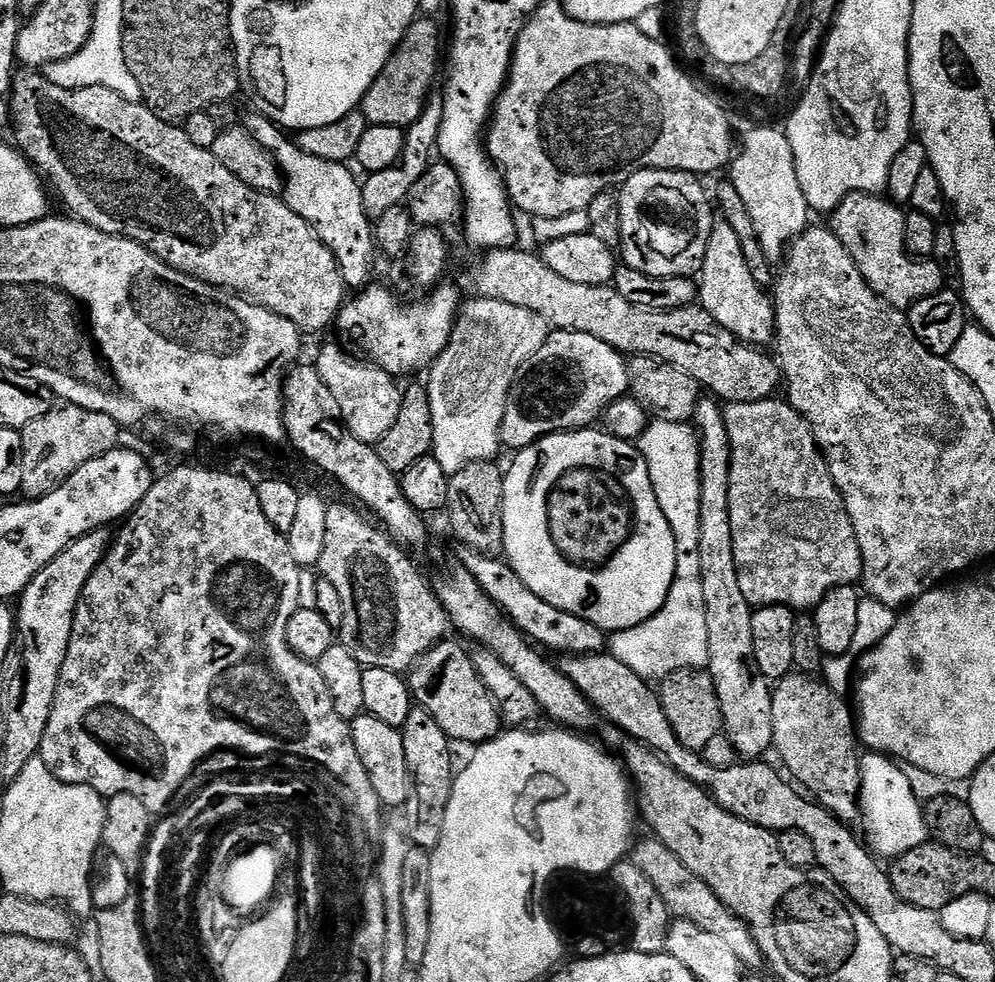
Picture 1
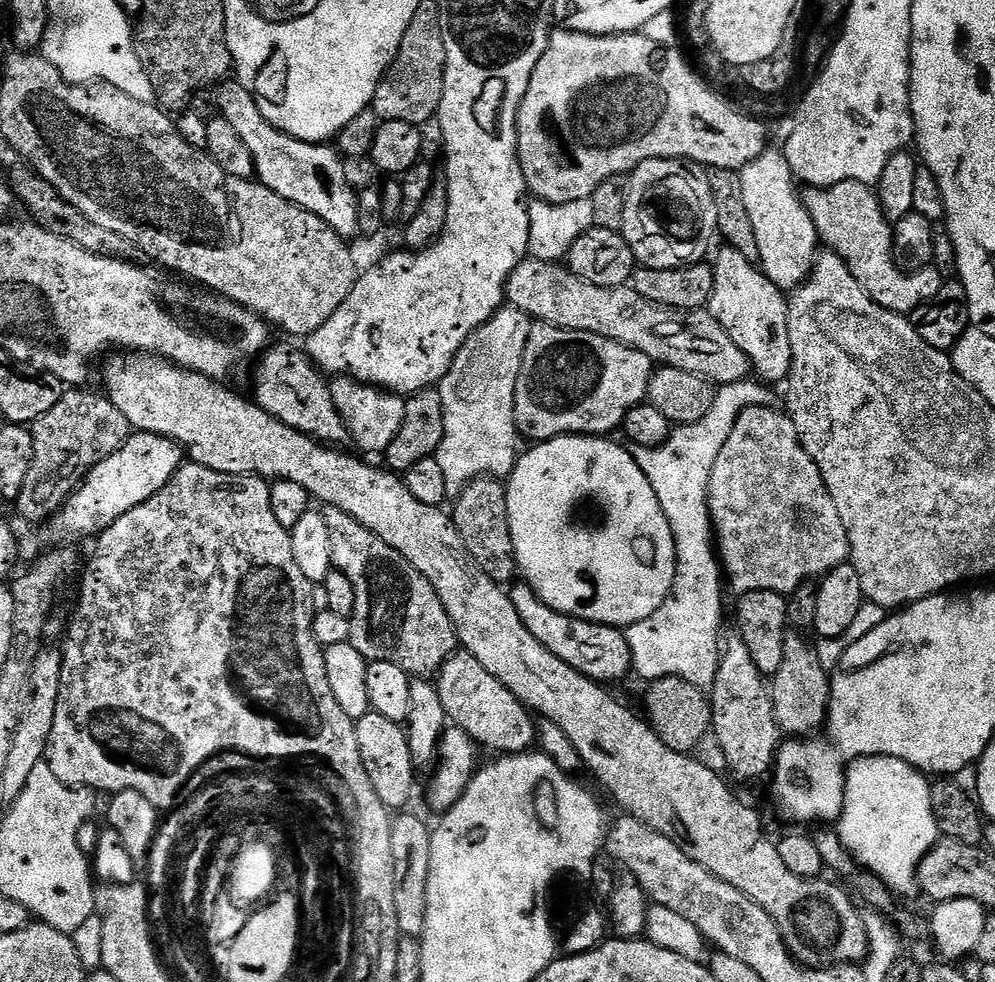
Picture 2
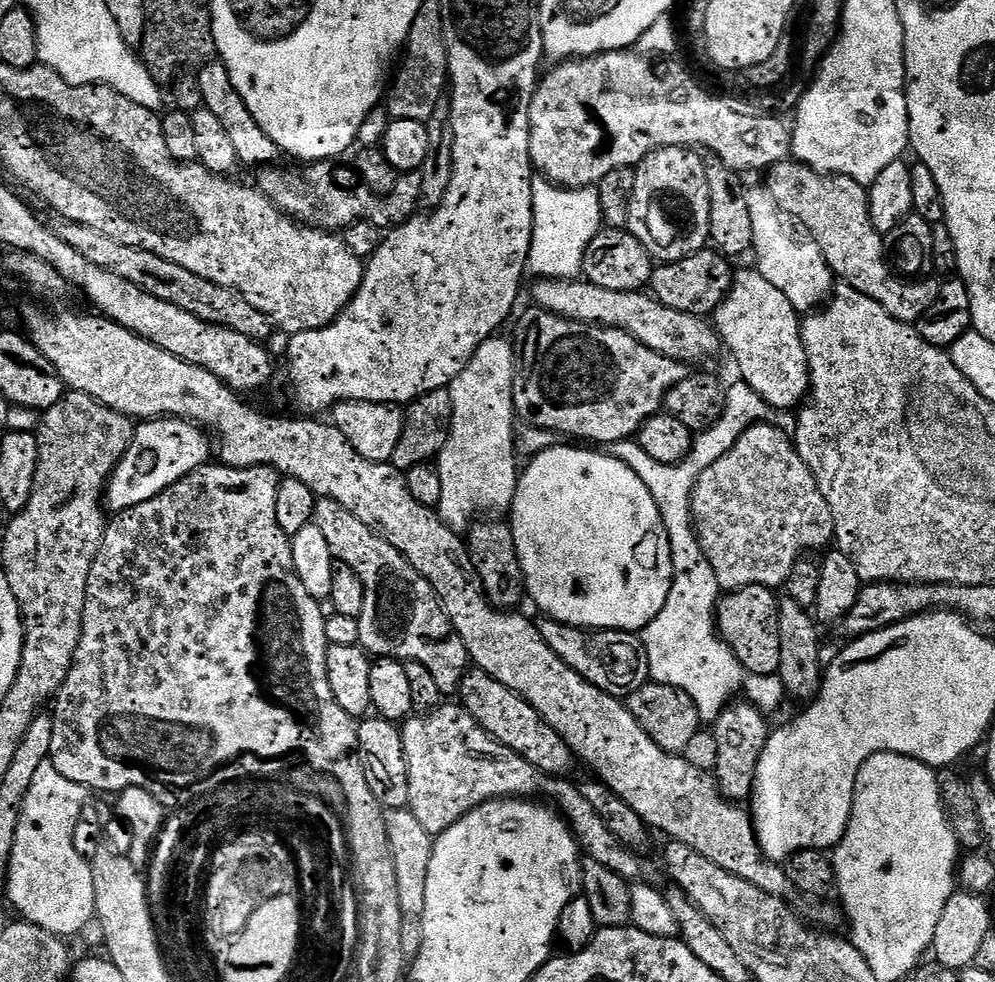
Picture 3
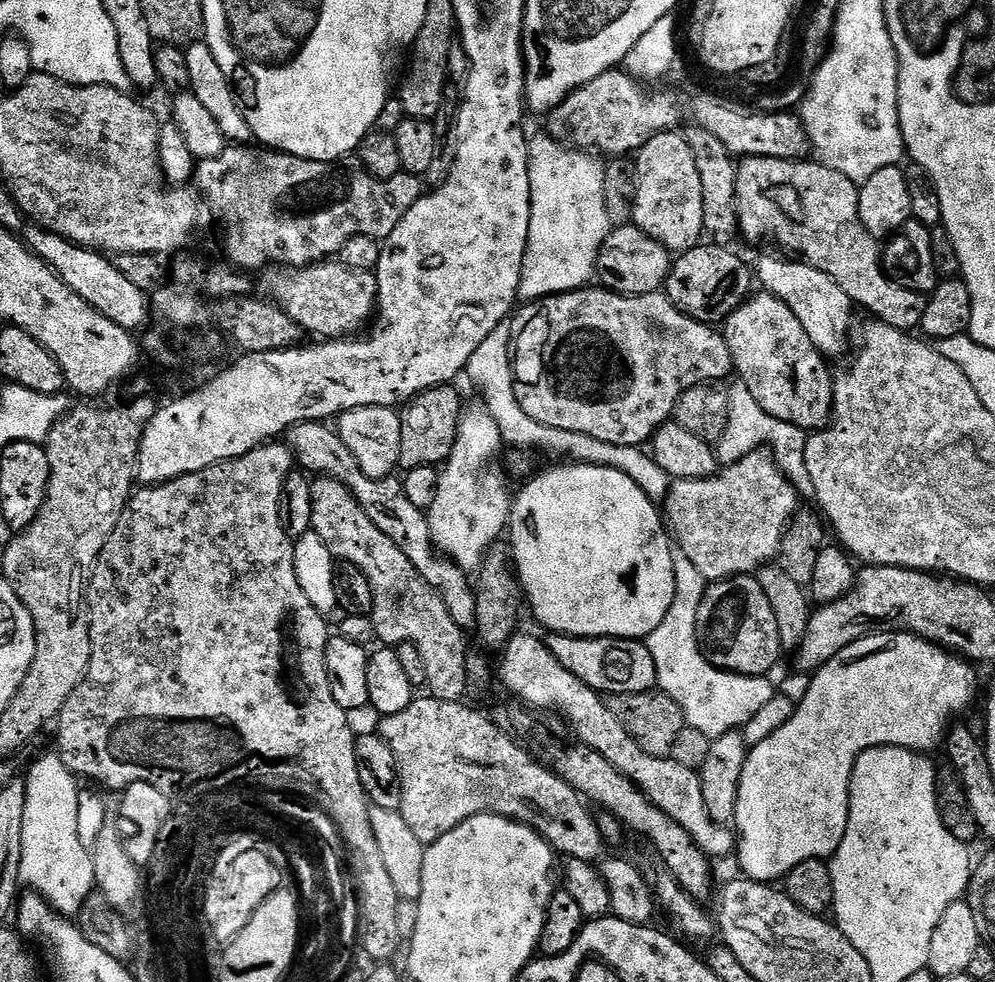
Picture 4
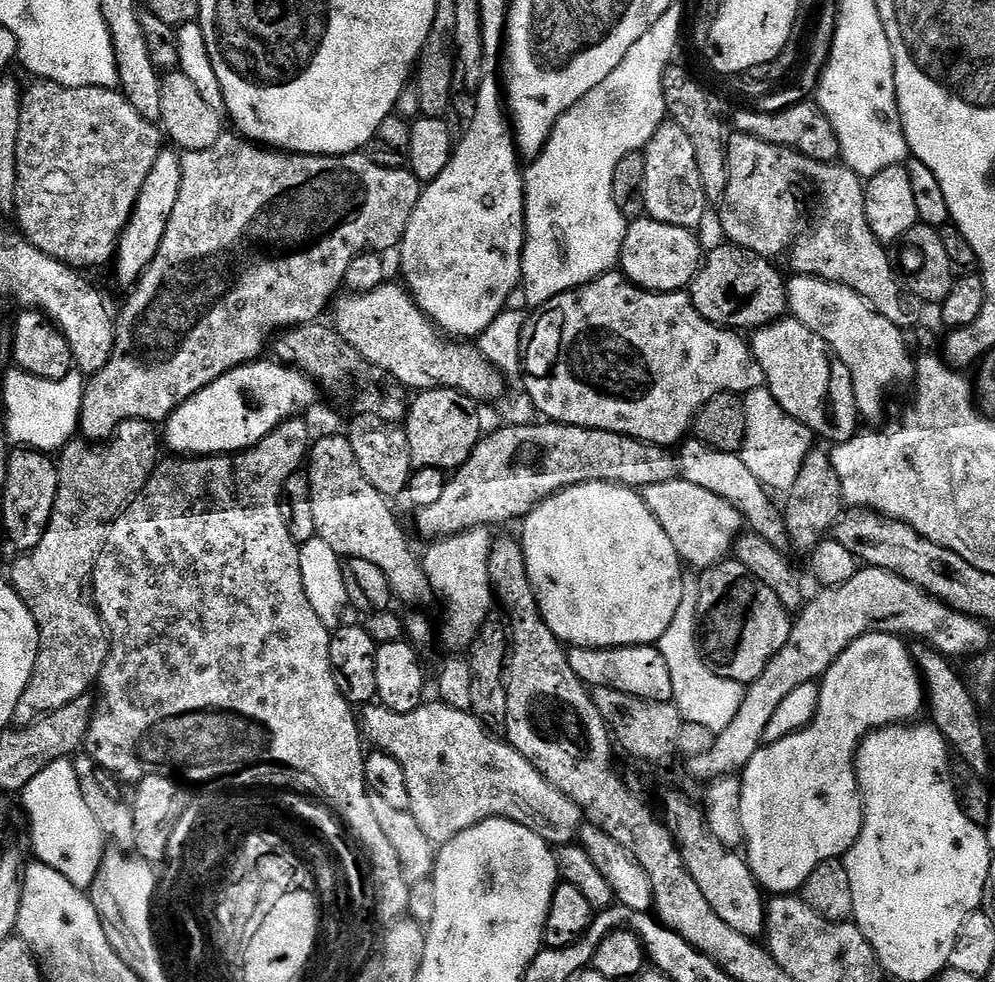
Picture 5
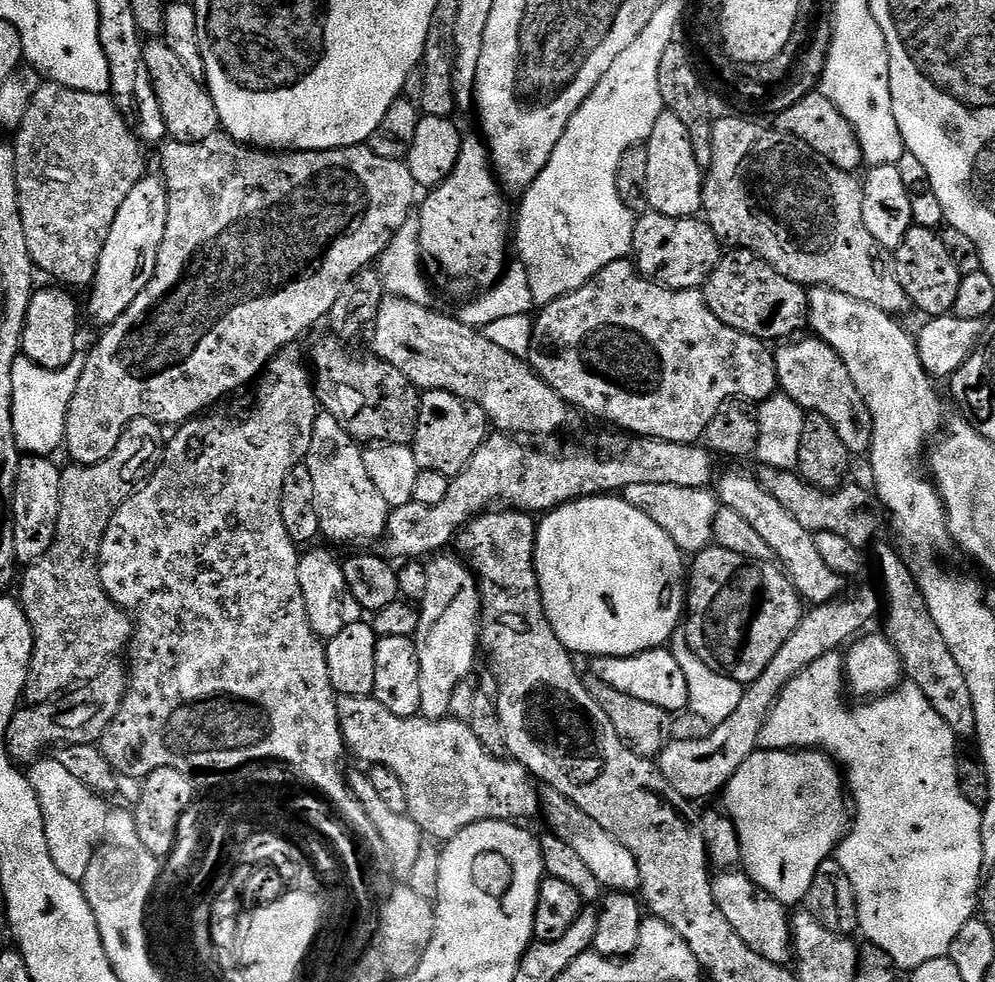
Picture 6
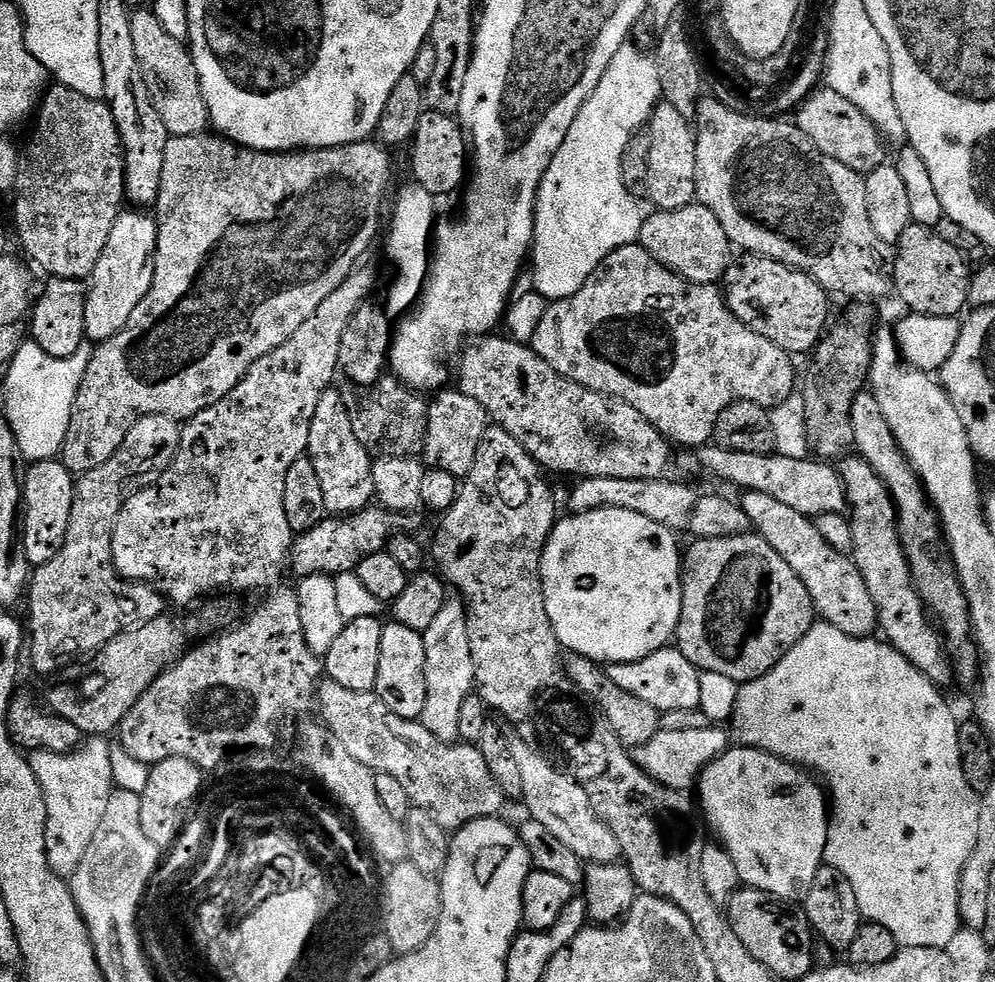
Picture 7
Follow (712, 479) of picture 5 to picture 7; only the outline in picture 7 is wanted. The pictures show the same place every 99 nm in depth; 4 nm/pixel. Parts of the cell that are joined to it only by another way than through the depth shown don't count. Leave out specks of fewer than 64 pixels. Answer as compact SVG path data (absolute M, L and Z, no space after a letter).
M744 492L742 503L755 535L770 542L770 546L778 550L786 566L790 566L790 570L794 570L794 574L802 580L802 586L806 586L812 605L816 608L816 615L823 623L842 630L842 634L857 638L871 637L877 631L878 610L851 555L835 552L826 538L818 534L815 523L809 517L790 510L790 506L785 506L782 502L774 502L774 498L769 498L766 494Z

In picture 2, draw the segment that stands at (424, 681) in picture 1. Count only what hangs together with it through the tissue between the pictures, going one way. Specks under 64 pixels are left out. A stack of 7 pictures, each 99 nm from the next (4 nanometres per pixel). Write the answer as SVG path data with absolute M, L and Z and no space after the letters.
M453 652L440 667L434 683L438 698L442 700L442 710L446 710L449 721L455 727L466 730L466 734L477 745L484 747L485 744L490 751L496 752L492 754L519 754L529 751L537 743L536 720L530 715L529 709L469 652Z

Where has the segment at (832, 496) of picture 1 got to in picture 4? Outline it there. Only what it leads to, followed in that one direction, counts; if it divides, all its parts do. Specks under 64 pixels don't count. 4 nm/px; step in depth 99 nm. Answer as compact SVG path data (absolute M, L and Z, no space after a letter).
M767 448L746 454L736 464L729 464L715 476L703 476L700 480L672 480L668 487L666 518L678 543L679 551L686 554L694 566L704 575L705 581L728 580L731 576L759 573L780 555L784 533L798 511L798 489L788 481L775 457Z

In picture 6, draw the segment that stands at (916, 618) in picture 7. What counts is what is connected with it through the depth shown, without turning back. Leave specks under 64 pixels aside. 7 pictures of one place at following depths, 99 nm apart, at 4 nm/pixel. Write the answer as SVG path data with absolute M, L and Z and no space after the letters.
M888 544L877 550L876 560L880 563L880 584L884 587L882 635L894 646L903 675L914 686L918 686L918 690L922 690L926 698L930 698L930 706L938 710L938 715L945 720L946 726L950 726L956 737L975 737L974 706L970 690L966 686L966 677L962 675L962 669L954 659L954 654L950 654L950 646L946 646L934 618L930 618L930 610L922 598L919 586L916 585L916 575L912 573L909 561L904 561Z

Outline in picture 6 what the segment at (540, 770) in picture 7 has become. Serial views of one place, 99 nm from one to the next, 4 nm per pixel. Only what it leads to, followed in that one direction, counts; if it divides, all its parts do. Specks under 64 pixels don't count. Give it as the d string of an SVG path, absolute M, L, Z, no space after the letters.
M548 790L542 796L542 816L548 819L551 835L562 838L575 850L582 862L589 870L594 873L594 878L598 878L601 889L611 890L614 892L631 892L635 893L640 886L640 875L638 874L638 862L634 862L634 854L622 846L590 814L582 814L574 802L570 802L562 794L553 790Z

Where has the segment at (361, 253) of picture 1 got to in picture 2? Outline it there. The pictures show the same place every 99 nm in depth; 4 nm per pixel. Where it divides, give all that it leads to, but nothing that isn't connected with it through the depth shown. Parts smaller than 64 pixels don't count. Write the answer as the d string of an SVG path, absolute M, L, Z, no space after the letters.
M235 78L221 80L215 85L214 99L217 113L226 118L226 122L230 122L232 129L238 133L238 138L242 138L246 150L250 150L250 158L254 158L256 167L255 179L259 183L274 190L274 194L286 198L286 202L297 204L310 214L318 214L318 218L322 218L322 222L326 222L326 226L330 226L330 230L334 230L339 236L352 238L352 235L355 237L359 233L358 192L357 189L352 189L352 184L348 181L348 172L344 169L345 161L335 147L327 143L311 144L275 128L262 114L262 110L258 110L258 102L254 102L250 90L246 90L246 86L242 86Z

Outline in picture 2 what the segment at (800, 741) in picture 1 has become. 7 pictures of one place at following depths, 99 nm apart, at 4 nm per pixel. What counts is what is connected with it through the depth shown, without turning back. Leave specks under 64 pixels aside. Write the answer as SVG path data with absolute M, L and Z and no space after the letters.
M789 634L784 637L782 646L782 666L771 677L770 691L776 715L776 725L788 738L808 738L825 727L828 718L828 699L830 698L830 674L818 662L815 647L803 640L803 635Z

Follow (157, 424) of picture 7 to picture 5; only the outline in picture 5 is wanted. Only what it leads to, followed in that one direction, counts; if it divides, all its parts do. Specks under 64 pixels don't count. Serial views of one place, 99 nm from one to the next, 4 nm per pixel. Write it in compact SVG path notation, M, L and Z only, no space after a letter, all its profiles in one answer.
M127 420L116 427L116 432L110 440L93 443L91 446L89 441L83 438L73 438L69 444L58 452L58 494L54 498L54 510L50 514L50 522L46 526L46 534L42 534L42 542L38 542L38 546L34 546L27 554L17 555L16 561L12 564L12 576L10 575L10 583L15 588L16 593L22 598L22 602L26 602L26 606L30 610L30 614L34 614L34 622L38 626L38 634L40 635L40 649L38 650L38 658L36 665L32 671L32 681L26 686L26 690L22 690L22 698L18 698L18 706L16 707L16 715L14 717L17 725L23 726L33 724L36 720L41 720L43 716L50 715L54 710L62 710L62 706L66 706L70 702L74 702L78 697L85 695L89 691L88 687L95 685L100 678L100 671L106 662L106 654L108 653L109 634L105 628L100 612L96 609L96 602L92 594L92 571L96 565L96 556L100 553L100 546L104 538L106 526L111 524L146 486L146 482L152 476L152 472L156 469L158 457L161 455L162 440L158 435L158 428L151 420Z

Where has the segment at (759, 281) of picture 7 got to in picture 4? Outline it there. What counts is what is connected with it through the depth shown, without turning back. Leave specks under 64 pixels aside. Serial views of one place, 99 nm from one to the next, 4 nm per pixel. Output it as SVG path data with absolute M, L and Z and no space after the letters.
M701 242L687 252L679 253L673 261L666 294L683 312L703 324L727 321L753 295L753 269L751 272L747 262L738 253L731 252L732 250L731 247L715 242Z

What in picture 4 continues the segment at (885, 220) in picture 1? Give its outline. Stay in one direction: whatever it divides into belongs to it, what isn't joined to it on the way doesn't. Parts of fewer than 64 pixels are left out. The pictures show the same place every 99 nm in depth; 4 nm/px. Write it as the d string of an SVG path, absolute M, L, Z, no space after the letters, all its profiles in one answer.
M746 156L736 170L736 204L740 208L740 232L748 240L773 240L788 254L803 258L813 268L822 270L838 286L848 292L853 303L873 312L881 324L911 333L919 329L922 314L926 314L928 296L915 292L893 280L882 259L882 244L870 234L860 217L860 191L857 181L851 180L834 168L811 159L783 160L770 156Z

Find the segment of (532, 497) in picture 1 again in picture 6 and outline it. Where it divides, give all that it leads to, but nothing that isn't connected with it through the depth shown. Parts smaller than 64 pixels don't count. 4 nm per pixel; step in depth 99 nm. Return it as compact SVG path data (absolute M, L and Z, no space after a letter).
M616 494L587 496L584 500L571 500L570 503L563 504L560 508L552 509L539 521L536 529L536 577L540 583L546 618L554 634L558 634L558 638L568 647L569 652L573 654L581 652L582 655L588 656L587 658L633 656L639 652L648 652L651 648L665 647L672 637L677 635L682 624L682 617L686 612L685 553L681 552L680 547L673 542L670 534L666 534L666 530L662 530L662 526L654 522L654 518L646 518L642 510L638 510L633 504L626 502Z

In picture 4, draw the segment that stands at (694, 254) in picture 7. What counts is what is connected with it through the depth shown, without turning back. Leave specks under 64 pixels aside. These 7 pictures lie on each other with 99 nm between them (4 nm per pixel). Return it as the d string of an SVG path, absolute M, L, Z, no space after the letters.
M627 222L621 226L613 227L608 233L606 242L600 251L600 259L598 261L598 272L602 277L603 283L612 288L613 291L625 292L628 296L641 296L642 294L650 294L651 292L661 291L667 285L668 275L672 270L674 261L673 253L664 245L661 240L656 240L649 232L636 227L635 223Z

